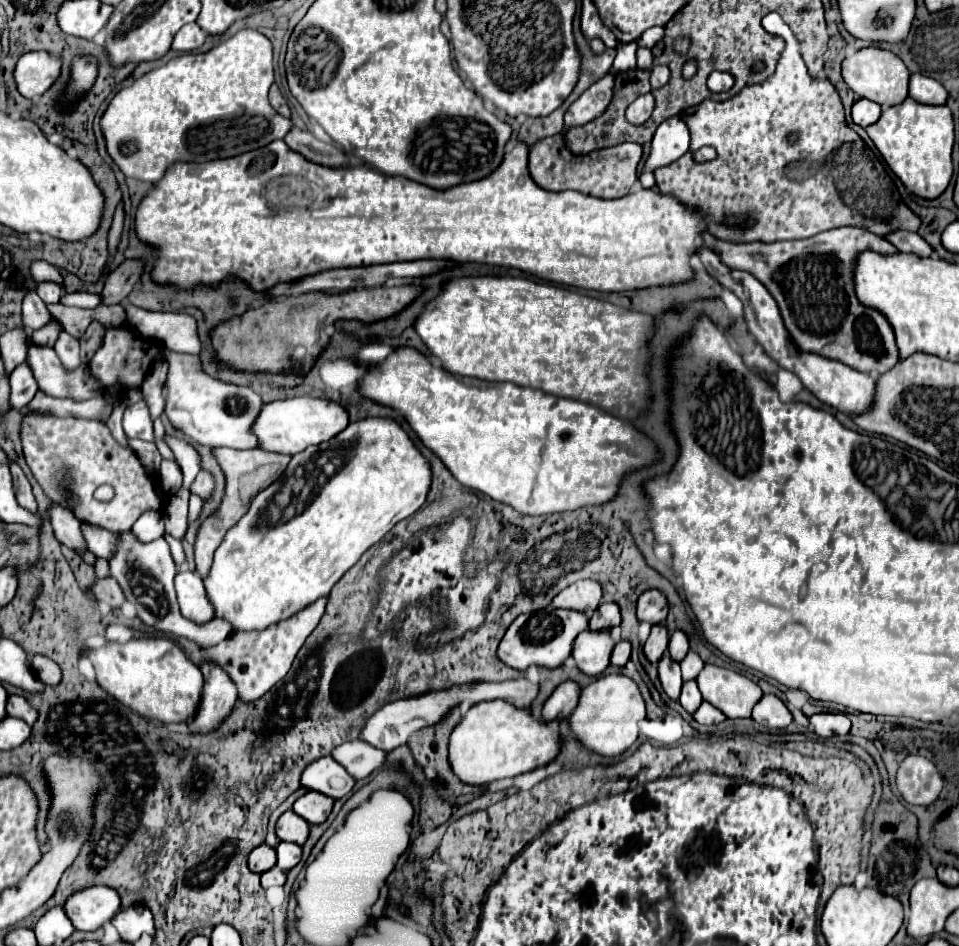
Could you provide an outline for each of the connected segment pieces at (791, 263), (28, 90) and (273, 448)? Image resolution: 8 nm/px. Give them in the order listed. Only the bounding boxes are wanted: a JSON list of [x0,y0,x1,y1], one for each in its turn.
[[704,226,898,374],[14,52,60,100],[254,396,350,456]]

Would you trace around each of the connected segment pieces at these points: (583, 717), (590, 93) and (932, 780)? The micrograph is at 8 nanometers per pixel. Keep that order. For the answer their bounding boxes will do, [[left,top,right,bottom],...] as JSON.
[[570,674,646,756],[564,74,614,128],[896,754,942,806]]

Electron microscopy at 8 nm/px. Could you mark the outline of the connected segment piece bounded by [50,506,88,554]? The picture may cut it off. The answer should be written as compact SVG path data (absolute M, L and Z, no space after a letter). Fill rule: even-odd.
M54 506L50 512L50 518L52 518L54 534L56 534L60 544L68 546L76 554L88 550L86 540L84 540L82 530L80 530L80 522L74 520L74 516L66 516L66 512L60 512L60 508Z

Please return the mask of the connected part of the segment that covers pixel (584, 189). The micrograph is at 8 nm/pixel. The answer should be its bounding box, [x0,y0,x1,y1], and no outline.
[528,136,642,198]

